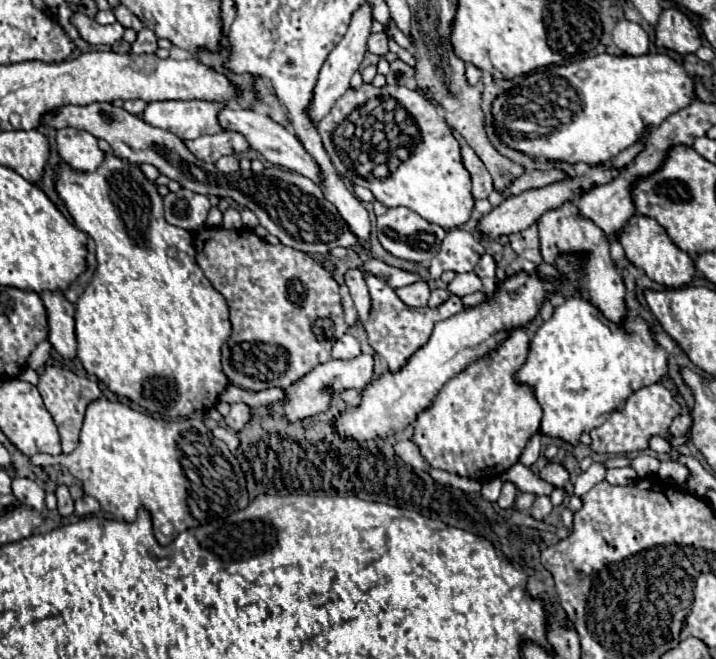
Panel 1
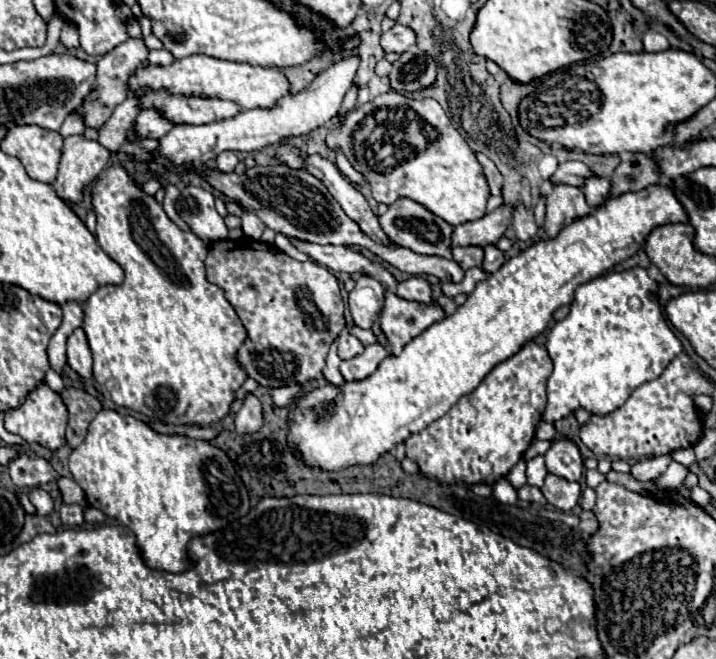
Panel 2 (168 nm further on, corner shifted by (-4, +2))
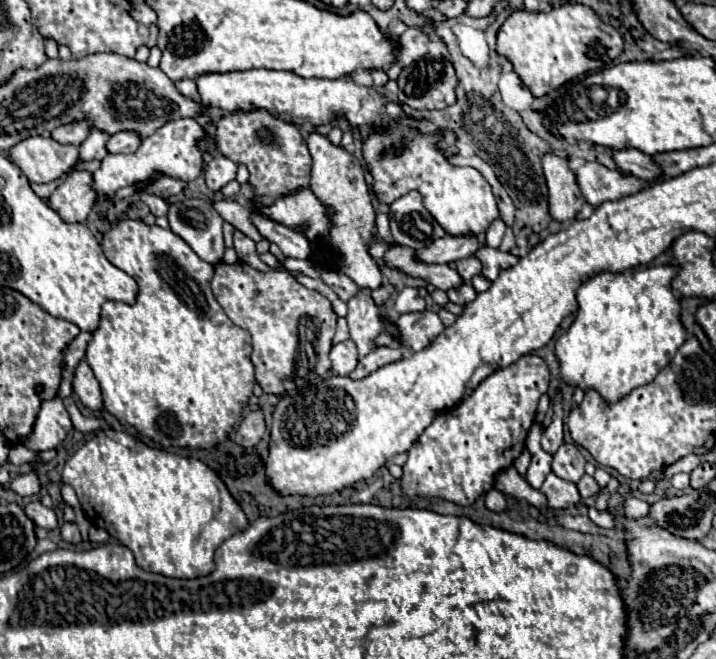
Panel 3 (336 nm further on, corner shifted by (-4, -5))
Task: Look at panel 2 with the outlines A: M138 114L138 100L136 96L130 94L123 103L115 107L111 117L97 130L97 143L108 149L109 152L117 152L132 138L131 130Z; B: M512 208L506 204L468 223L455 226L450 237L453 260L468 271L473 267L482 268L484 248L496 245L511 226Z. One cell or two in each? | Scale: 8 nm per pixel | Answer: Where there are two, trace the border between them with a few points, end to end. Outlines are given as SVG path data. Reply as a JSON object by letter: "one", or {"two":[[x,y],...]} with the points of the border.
{"A":"one","B":{"two":[[483,248],[481,246],[468,245],[456,246],[452,250]]}}

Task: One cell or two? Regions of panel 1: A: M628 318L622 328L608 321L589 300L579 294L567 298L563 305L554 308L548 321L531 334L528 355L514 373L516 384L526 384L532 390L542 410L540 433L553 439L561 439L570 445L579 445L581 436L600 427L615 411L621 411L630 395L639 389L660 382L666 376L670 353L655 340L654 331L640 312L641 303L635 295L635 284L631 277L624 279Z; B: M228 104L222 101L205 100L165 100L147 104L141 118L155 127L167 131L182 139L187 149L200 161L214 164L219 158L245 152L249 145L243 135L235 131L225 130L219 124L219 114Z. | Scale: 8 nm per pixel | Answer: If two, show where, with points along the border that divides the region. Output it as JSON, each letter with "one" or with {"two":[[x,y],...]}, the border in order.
{"A":"one","B":{"two":[[225,130],[213,134],[201,134],[197,138],[184,141]]}}

